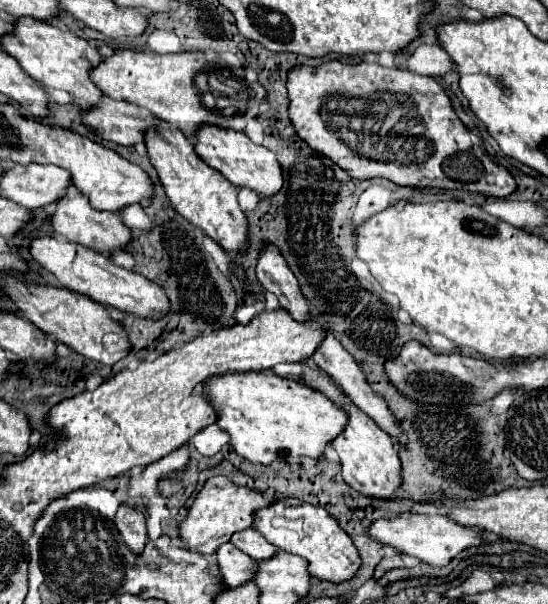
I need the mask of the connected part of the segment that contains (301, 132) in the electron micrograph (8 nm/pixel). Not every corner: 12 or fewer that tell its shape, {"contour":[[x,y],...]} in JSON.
{"contour":[[293,67],[297,135],[355,179],[507,197],[449,161],[463,123],[433,77]]}

